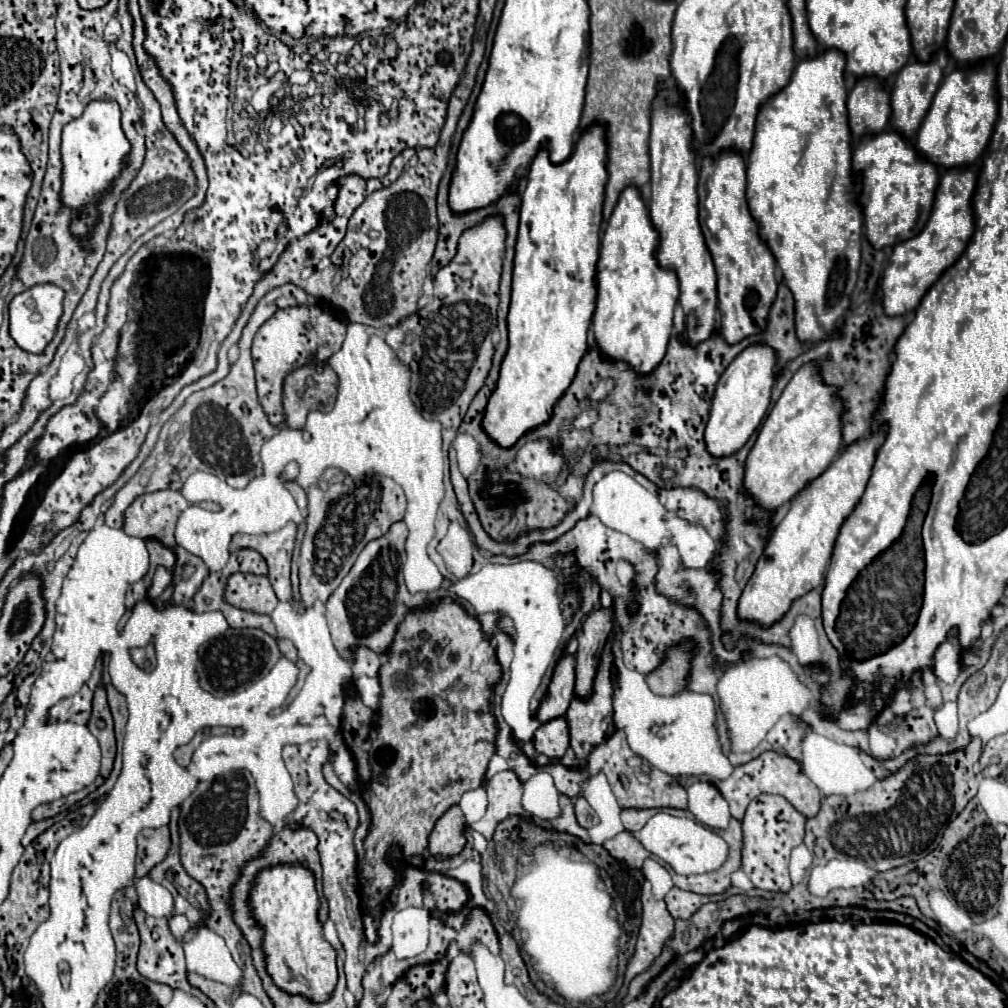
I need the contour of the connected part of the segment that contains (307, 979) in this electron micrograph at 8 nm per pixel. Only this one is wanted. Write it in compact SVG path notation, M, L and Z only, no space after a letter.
M280 863L260 869L254 877L248 905L256 925L264 931L262 951L274 985L288 995L302 995L312 1003L328 1001L338 983L336 949L324 937L312 869L302 863Z

